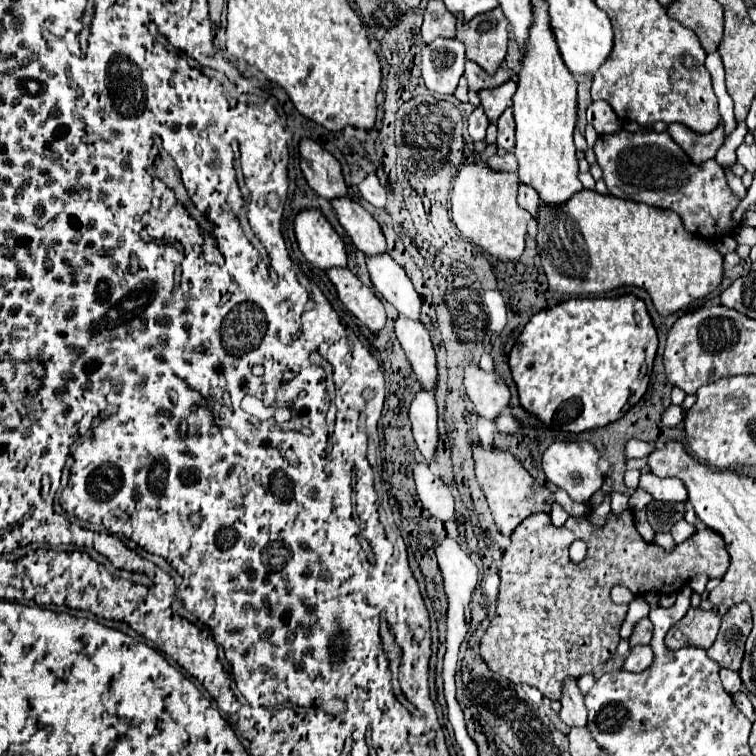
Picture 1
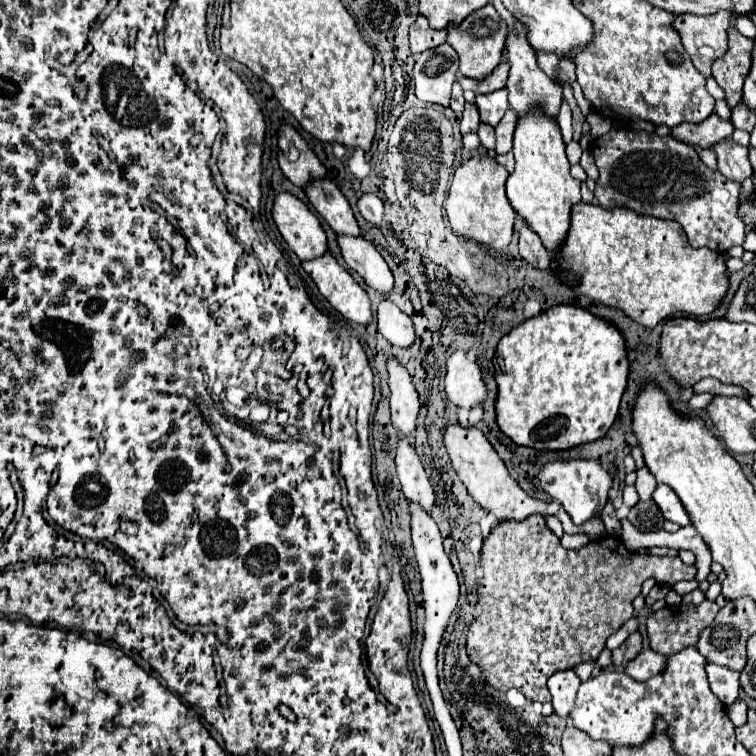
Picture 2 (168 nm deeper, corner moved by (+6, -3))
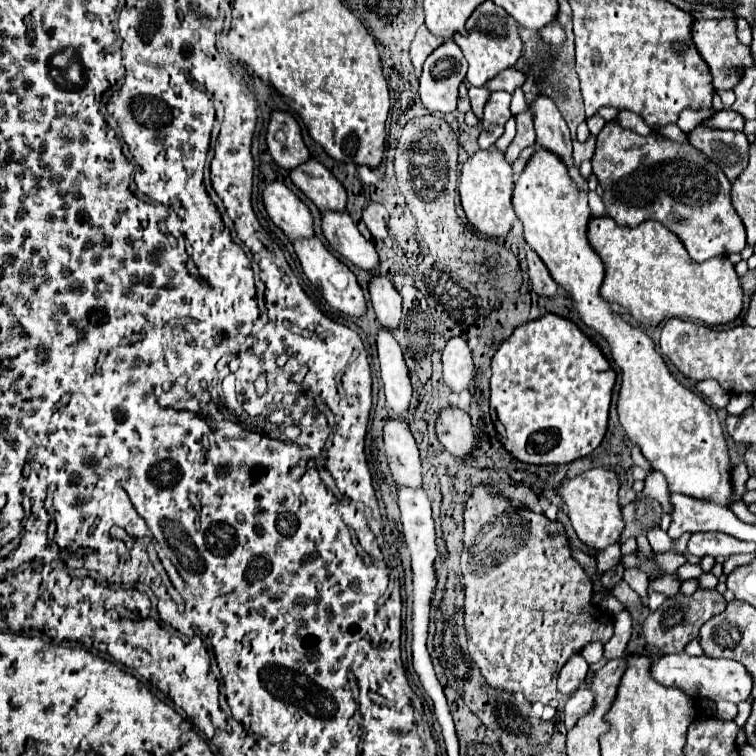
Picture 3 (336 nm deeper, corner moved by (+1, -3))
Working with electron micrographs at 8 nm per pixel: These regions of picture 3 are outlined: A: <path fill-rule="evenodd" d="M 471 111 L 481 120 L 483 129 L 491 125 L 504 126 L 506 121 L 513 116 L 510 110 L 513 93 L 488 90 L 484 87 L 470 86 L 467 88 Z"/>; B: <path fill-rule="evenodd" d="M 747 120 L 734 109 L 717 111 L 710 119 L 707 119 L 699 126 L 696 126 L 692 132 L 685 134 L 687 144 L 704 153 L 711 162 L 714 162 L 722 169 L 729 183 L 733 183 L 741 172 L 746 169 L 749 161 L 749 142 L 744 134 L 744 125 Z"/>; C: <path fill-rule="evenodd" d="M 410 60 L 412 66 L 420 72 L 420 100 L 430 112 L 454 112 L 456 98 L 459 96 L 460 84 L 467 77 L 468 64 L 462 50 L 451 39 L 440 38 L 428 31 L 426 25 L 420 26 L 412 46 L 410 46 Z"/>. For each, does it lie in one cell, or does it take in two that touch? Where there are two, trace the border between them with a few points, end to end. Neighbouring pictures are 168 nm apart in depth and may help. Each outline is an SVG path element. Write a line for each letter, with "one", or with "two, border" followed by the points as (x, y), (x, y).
A: two, border (491, 92), (483, 107), (481, 119)
B: two, border (702, 123), (713, 128), (742, 131)
C: two, border (445, 39), (423, 62), (422, 70)

